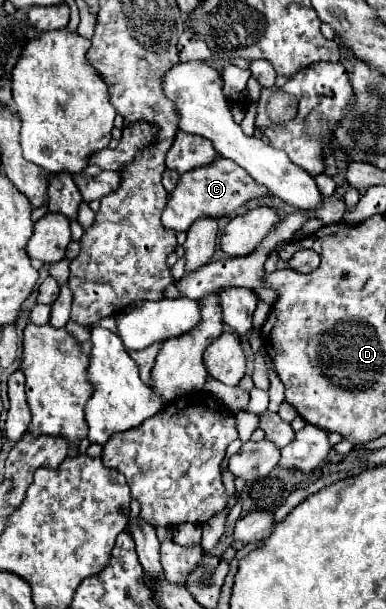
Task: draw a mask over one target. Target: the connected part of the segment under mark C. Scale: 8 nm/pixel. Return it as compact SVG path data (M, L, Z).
M218 156L212 164L188 170L186 174L180 176L180 180L178 180L174 192L170 194L168 204L162 212L162 224L174 232L188 232L190 226L200 218L220 220L228 214L232 214L234 210L238 210L248 200L264 198L264 196L270 196L268 188L256 184L242 166L234 164L232 160L226 160L224 156Z

